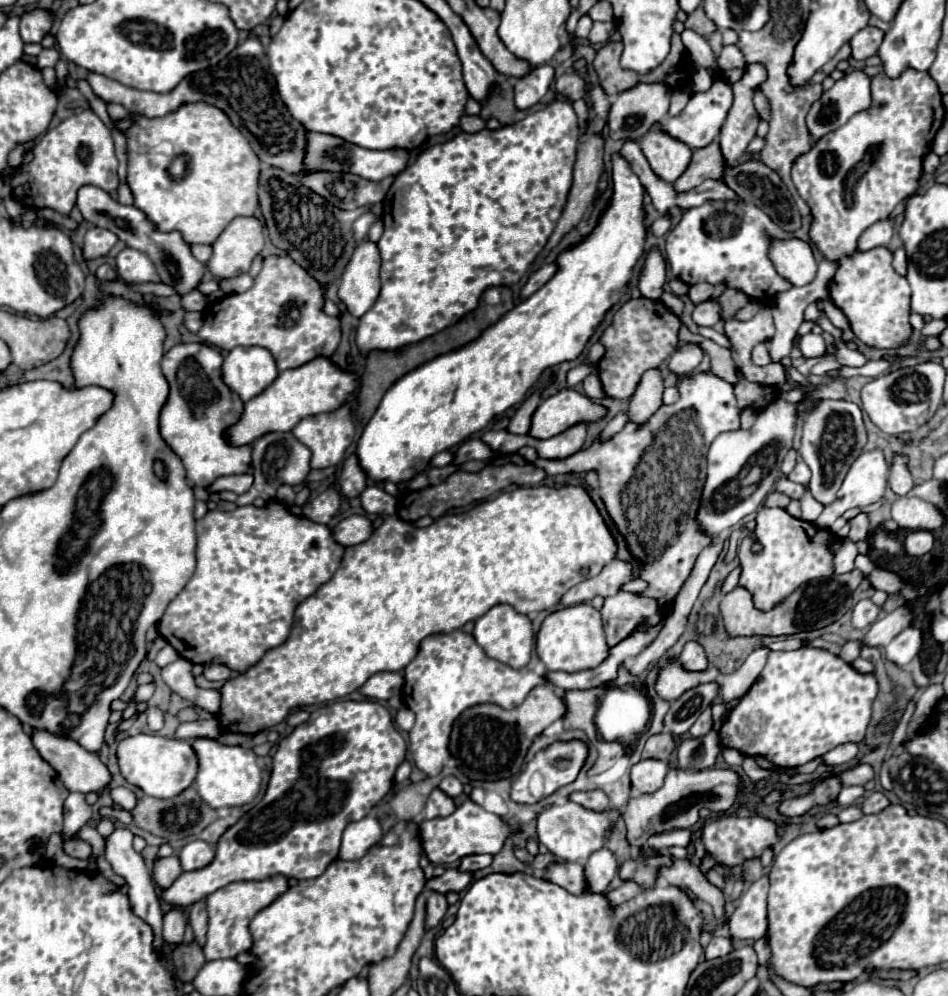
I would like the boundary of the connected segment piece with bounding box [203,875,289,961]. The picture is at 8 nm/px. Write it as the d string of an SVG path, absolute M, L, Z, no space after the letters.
M273 875L263 881L237 881L229 883L227 887L217 889L209 897L205 897L205 911L209 915L209 931L207 931L207 943L203 947L205 959L229 959L237 953L245 953L251 949L253 939L249 933L249 921L269 903L273 903L281 893L285 893L289 887L287 877Z

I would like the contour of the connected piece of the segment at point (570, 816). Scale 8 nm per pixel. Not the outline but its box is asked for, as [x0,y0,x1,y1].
[537,801,619,861]

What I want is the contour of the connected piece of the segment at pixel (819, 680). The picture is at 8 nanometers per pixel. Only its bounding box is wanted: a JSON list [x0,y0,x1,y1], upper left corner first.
[719,649,877,769]

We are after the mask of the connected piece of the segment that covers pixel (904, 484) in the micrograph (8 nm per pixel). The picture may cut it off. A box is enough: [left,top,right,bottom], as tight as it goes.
[889,455,913,495]

